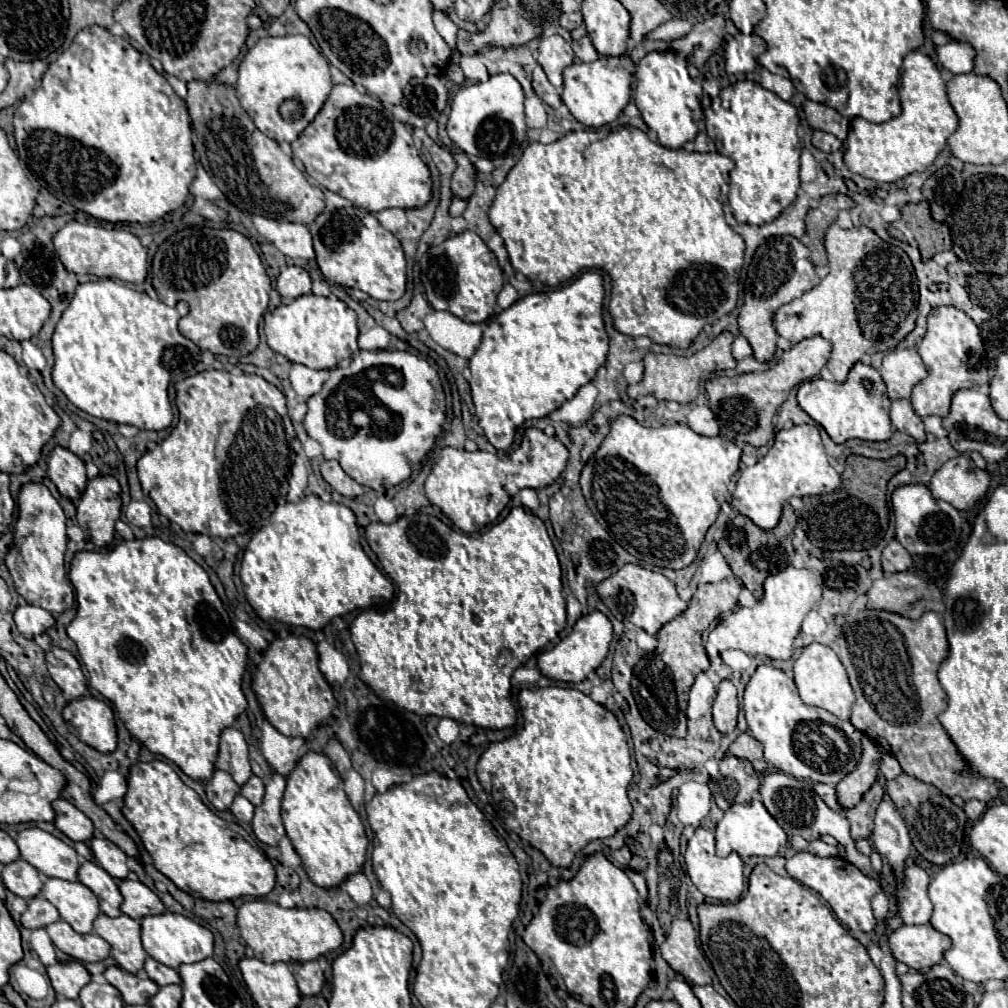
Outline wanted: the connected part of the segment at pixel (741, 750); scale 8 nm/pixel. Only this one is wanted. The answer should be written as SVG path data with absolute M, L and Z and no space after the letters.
M739 733L739 737L729 747L729 753L739 759L751 761L755 771L763 771L767 767L763 759L763 745L759 745L759 741L755 741L755 737L749 733Z

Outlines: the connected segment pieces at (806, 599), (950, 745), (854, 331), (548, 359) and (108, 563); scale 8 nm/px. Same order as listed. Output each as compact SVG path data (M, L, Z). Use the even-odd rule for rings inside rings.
M787 567L765 581L765 595L755 607L739 607L731 615L721 617L715 629L709 633L705 649L709 657L721 657L725 649L739 649L753 657L791 659L793 641L799 635L803 617L821 599L821 589L815 575L809 569Z
M871 609L859 611L857 619L845 625L843 637L845 637L849 657L841 657L841 663L845 665L849 683L857 695L849 721L855 725L857 731L877 741L887 753L891 753L907 775L913 775L919 781L937 787L947 797L959 795L963 801L979 799L983 803L989 803L991 799L999 795L997 781L989 777L963 775L967 771L967 761L959 755L955 743L949 739L947 731L937 719L939 713L947 709L947 695L937 679L939 665L949 655L947 635L945 635L945 629L941 631L941 627L943 627L943 621L939 619L937 613L925 613L919 621L911 621L895 613L879 613Z
M833 223L825 235L825 247L829 275L803 297L783 305L775 313L773 325L775 331L791 343L813 335L825 337L833 345L829 371L837 383L843 383L863 353L889 351L915 329L917 279L907 253L883 241L869 227L843 229Z
M587 271L563 289L531 293L517 299L485 327L483 341L475 355L469 359L469 369L473 375L471 397L479 425L495 449L509 449L515 437L515 429L523 421L547 417L565 401L573 399L579 387L595 377L609 351L609 337L603 325L603 299L603 277L595 271Z
M145 537L145 539L133 539L133 541L119 541L111 551L79 551L71 559L69 567L69 579L75 587L75 599L77 599L77 615L67 627L67 635L75 641L77 653L85 663L85 669L89 671L89 685L97 689L103 697L107 697L113 707L119 711L119 719L125 723L129 733L137 737L149 751L159 753L173 761L185 775L197 781L209 781L215 771L215 759L219 751L219 733L225 727L231 727L235 719L247 709L245 695L241 691L241 677L245 673L245 661L247 661L247 647L239 637L235 637L235 629L229 621L229 615L215 593L209 575L201 565L197 565L181 547L173 543L165 543L159 537Z

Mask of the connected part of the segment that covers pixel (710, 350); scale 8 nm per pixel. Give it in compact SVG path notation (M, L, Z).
M723 331L719 337L715 337L705 349L697 351L691 357L677 357L677 355L663 355L663 353L647 353L643 357L645 365L645 377L643 381L629 385L627 395L631 399L643 397L643 395L653 395L659 401L677 401L677 403L691 403L697 397L697 387L701 379L713 371L725 371L725 369L735 369L737 361L731 355L731 343L733 335L729 331Z

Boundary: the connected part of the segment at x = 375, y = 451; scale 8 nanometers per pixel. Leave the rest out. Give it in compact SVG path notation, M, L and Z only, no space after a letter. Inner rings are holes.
M357 351L349 363L341 365L341 367L335 367L329 375L329 379L325 381L323 389L319 393L315 393L309 401L307 401L307 415L305 415L305 431L309 433L309 437L317 439L321 445L323 445L323 455L325 459L335 459L339 461L339 465L343 465L343 471L345 473L351 473L351 477L355 477L355 481L359 481L361 485L365 487L371 487L375 491L381 491L381 489L391 489L399 483L403 483L405 479L411 477L411 471L415 465L421 463L421 459L427 455L427 451L435 445L435 437L441 433L441 425L445 421L445 395L443 395L443 387L441 387L441 381L439 381L439 375L437 371L425 361L425 359L419 359L407 351Z

